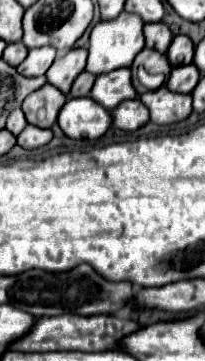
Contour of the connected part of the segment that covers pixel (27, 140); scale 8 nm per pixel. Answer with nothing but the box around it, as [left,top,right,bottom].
[17,124,53,150]

